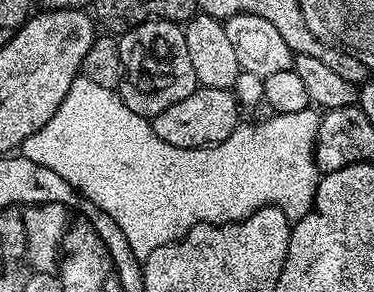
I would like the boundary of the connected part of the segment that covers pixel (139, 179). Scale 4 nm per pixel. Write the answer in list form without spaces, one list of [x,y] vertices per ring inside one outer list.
[[[80,74],[69,86],[69,92],[65,94],[65,100],[61,102],[61,106],[57,106],[57,112],[53,114],[53,118],[49,118],[49,122],[45,122],[45,126],[41,126],[41,130],[37,130],[29,138],[25,138],[25,142],[21,146],[21,154],[25,158],[29,158],[29,162],[37,162],[41,166],[53,170],[53,174],[61,174],[61,178],[65,178],[65,182],[69,182],[69,186],[73,186],[86,200],[93,202],[93,206],[97,206],[105,214],[109,214],[109,218],[113,218],[113,222],[117,222],[121,234],[125,234],[135,257],[142,262],[149,258],[149,254],[153,254],[153,250],[157,250],[157,246],[165,246],[169,242],[179,240],[187,231],[198,224],[237,224],[249,214],[272,206],[280,208],[287,215],[287,219],[294,222],[300,220],[311,209],[321,175],[315,164],[315,139],[319,133],[320,113],[314,107],[309,107],[305,110],[297,110],[297,114],[281,114],[280,116],[271,114],[268,117],[268,120],[263,120],[260,124],[244,123],[235,129],[235,133],[228,140],[215,145],[214,148],[169,146],[169,142],[161,142],[161,138],[157,138],[148,117],[133,114],[133,110],[129,110],[129,106],[123,104],[123,99],[119,97],[118,91],[105,86],[97,86],[97,82],[89,82],[89,78]]]

